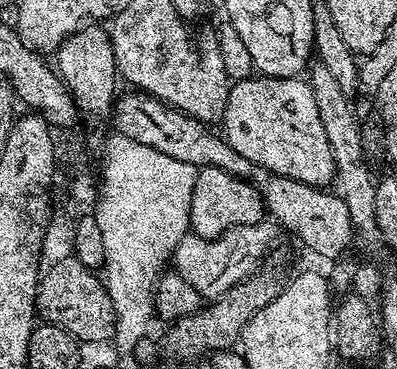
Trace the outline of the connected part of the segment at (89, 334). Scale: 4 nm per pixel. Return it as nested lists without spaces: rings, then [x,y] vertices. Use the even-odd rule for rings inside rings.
[[[66,254],[49,269],[42,271],[37,285],[37,316],[46,324],[63,326],[78,341],[105,340],[112,341],[113,331],[117,325],[115,306],[111,294],[105,288],[105,281],[94,269],[83,266],[77,257]]]

